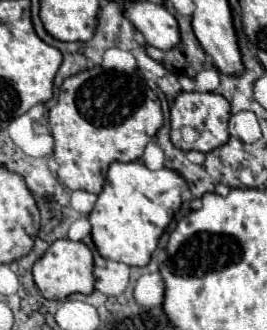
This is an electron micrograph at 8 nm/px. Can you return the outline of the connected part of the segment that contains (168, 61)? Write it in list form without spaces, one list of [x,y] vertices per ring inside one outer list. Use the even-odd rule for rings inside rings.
[[[177,16],[179,22],[179,32],[181,32],[181,42],[179,46],[171,48],[171,50],[157,50],[153,46],[147,46],[147,54],[161,62],[167,70],[175,72],[175,76],[187,76],[187,78],[195,78],[201,70],[213,68],[213,62],[209,58],[207,62],[207,54],[201,48],[199,40],[193,34],[191,28],[191,18],[189,16]]]

